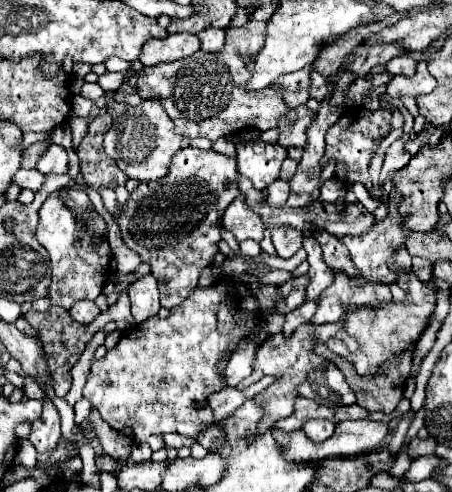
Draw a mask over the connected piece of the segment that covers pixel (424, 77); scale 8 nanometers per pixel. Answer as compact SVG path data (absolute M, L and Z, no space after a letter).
M419 62L417 70L415 70L415 76L395 76L387 84L387 94L391 98L417 97L431 94L433 88L435 88L435 78L429 74L427 62Z

